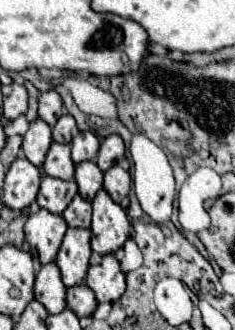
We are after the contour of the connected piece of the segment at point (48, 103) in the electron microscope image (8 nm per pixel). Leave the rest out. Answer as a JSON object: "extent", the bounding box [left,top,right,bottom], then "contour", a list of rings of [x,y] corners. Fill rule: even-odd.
{"extent":[39,89,63,125],"contour":[[[53,89],[39,95],[39,117],[49,125],[55,125],[57,119],[63,115],[63,101],[61,95]]]}

